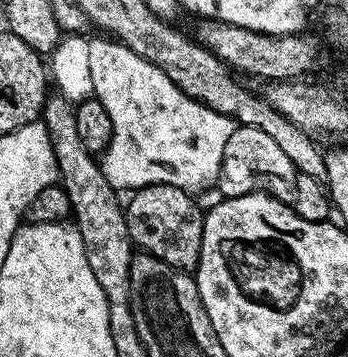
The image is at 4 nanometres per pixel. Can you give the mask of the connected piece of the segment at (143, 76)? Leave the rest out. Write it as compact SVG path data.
M99 37L103 39L92 38L89 42L89 73L93 77L93 85L95 86L93 95L98 99L99 103L105 109L105 113L109 113L109 121L113 121L113 135L111 143L107 146L106 151L101 156L101 166L105 177L109 181L109 185L113 185L116 192L134 193L141 187L148 187L154 183L168 183L174 187L180 187L182 191L188 193L196 193L202 187L207 187L216 182L219 178L219 170L223 164L223 154L225 153L225 145L229 141L229 137L236 129L236 122L232 116L222 115L211 107L207 107L203 103L199 103L196 99L191 99L181 89L177 89L177 85L173 85L173 81L169 81L169 77L165 77L165 73L161 73L161 69L157 69L157 65L153 65L149 61L145 61L141 57L137 57L137 53L133 53L129 48L120 45L118 42L112 41L107 37Z

